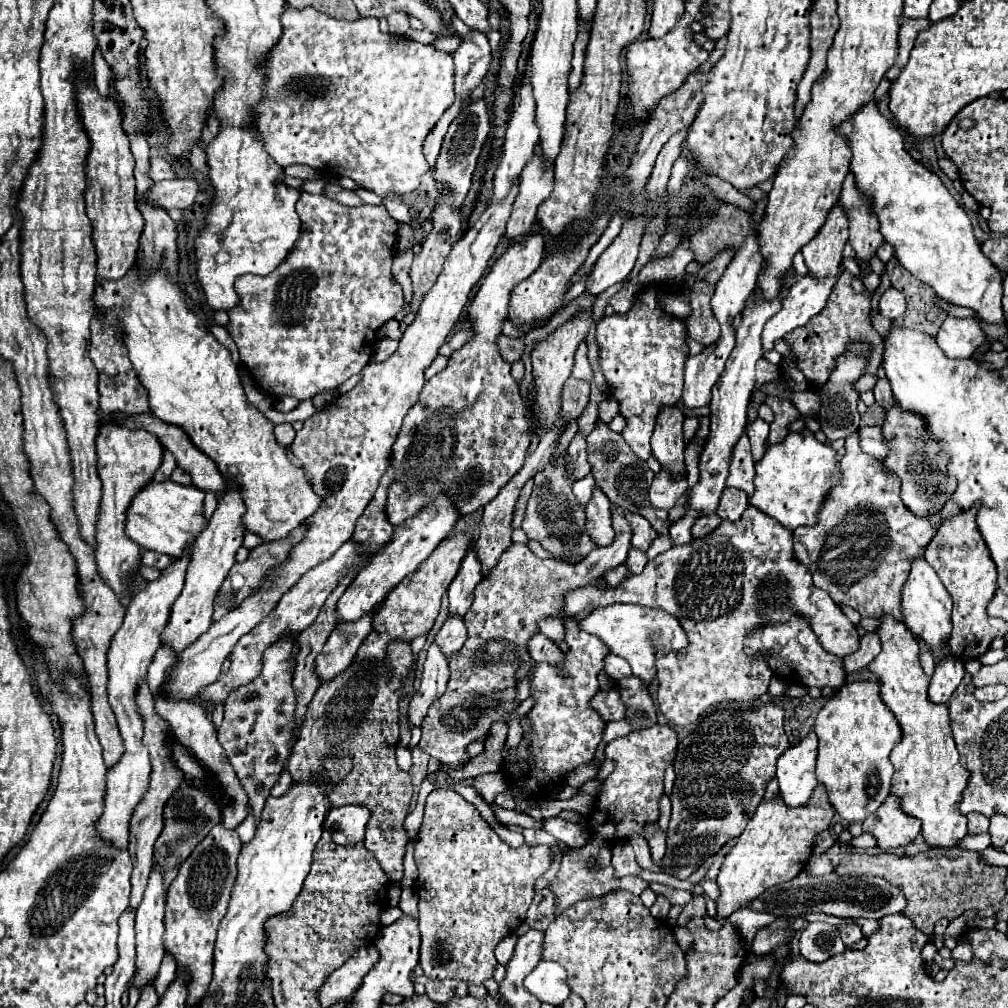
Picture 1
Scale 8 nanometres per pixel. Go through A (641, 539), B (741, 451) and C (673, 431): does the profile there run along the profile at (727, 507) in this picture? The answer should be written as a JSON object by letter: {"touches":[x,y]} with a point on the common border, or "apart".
{"A":"apart","B":{"touches":[740,489]},"C":"apart"}

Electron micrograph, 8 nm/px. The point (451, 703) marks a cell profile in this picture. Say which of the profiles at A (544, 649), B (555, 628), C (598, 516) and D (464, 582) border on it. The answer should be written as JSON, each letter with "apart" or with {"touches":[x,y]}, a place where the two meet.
{"A":{"touches":[527,643]},"B":{"touches":[546,618]},"C":{"touches":[613,530]},"D":{"touches":[474,597]}}

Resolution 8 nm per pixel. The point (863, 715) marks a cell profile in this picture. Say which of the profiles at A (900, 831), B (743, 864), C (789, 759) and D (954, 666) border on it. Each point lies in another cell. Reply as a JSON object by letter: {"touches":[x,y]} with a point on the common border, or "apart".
{"A":{"touches":[877,809]},"B":{"touches":[827,796]},"C":{"touches":[816,757]},"D":"apart"}

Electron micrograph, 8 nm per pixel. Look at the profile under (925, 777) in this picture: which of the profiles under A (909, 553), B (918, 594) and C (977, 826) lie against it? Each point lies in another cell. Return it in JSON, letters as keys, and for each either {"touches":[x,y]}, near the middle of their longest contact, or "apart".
{"A":{"touches":[893,618]},"B":{"touches":[911,631]},"C":{"touches":[966,824]}}

